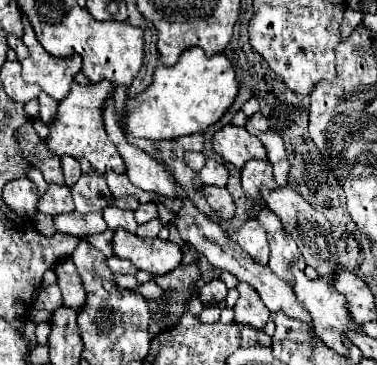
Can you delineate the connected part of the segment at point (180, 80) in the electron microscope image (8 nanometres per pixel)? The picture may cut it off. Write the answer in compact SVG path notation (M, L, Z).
M198 47L188 49L174 67L158 65L152 85L142 95L126 101L126 135L158 141L200 133L222 119L232 107L238 89L236 73L224 53L208 57Z

